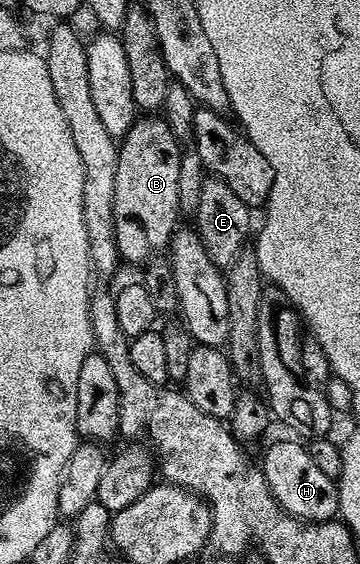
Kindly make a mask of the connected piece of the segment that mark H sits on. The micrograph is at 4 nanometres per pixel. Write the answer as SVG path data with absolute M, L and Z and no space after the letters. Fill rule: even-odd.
M281 440L273 443L265 452L261 467L269 490L281 507L294 518L309 522L334 519L338 513L338 490L336 481L324 475L310 456L306 445L300 441Z

